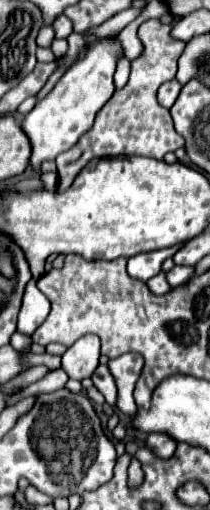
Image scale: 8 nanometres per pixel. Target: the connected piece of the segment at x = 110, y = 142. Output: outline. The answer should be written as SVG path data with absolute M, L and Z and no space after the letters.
M147 20L139 26L139 38L145 46L143 54L131 62L131 76L129 76L129 82L121 88L121 90L115 90L113 98L109 98L109 102L97 112L95 116L95 122L91 126L91 130L87 130L79 140L77 144L67 150L67 152L61 152L55 162L57 162L57 172L59 172L59 190L67 190L67 186L71 186L73 178L81 172L81 168L91 160L91 158L107 158L107 156L149 156L149 158L163 158L167 152L175 152L177 148L183 146L183 140L179 138L179 134L175 132L173 128L173 120L171 120L171 114L169 110L165 110L159 102L157 102L157 88L169 80L175 78L175 72L177 72L177 54L181 54L181 50L185 48L185 42L177 40L171 36L171 28L173 24L161 24L159 20Z

